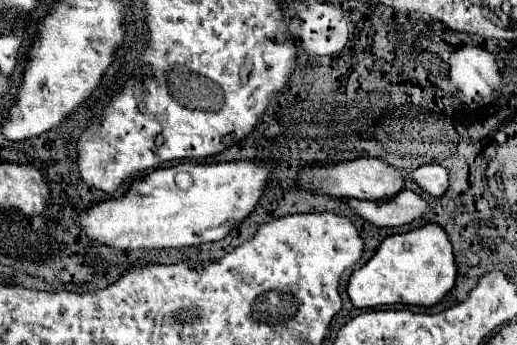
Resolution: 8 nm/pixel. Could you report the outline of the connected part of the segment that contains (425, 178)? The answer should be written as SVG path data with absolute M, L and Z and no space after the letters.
M422 165L410 173L412 181L418 183L428 195L442 197L448 189L448 171L442 165Z

